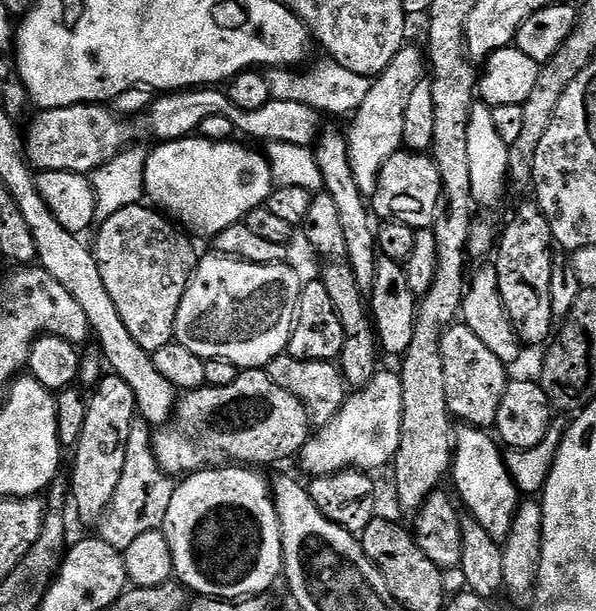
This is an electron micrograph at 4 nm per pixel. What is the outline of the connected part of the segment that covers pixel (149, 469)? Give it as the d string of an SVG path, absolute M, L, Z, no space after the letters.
M139 417L134 419L128 435L124 471L121 472L116 495L113 496L113 503L110 504L105 519L98 527L98 535L123 553L132 545L133 540L148 531L161 530L168 515L169 504L172 503L176 483L169 474L163 472L155 459L153 434L152 427L146 420Z

